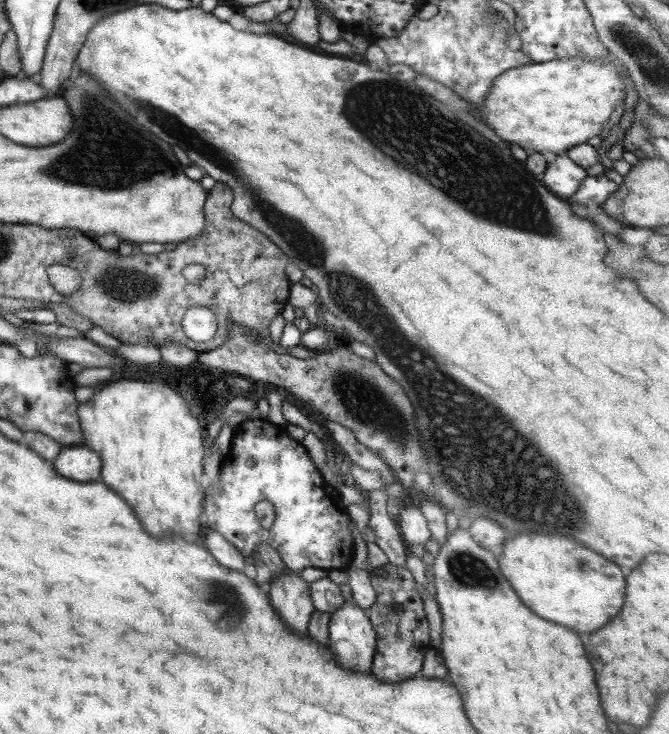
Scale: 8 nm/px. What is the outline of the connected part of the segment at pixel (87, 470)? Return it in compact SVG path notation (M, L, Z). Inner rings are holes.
M64 446L52 463L56 472L68 480L93 482L100 480L102 463L94 450L81 446Z

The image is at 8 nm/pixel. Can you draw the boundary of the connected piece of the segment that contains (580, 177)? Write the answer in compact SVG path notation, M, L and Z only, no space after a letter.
M566 153L556 155L556 158L548 162L547 166L542 183L559 198L574 196L587 177L586 169L577 166Z

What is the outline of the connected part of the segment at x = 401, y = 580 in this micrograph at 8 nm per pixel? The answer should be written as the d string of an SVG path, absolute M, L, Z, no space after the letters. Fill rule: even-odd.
M392 562L372 570L371 583L376 591L376 600L366 611L376 632L376 654L369 672L383 682L410 680L420 672L422 660L427 650L432 648L423 597L412 573L405 566L400 568Z

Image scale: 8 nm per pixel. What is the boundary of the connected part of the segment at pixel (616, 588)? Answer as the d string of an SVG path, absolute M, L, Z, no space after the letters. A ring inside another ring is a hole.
M536 532L520 534L502 544L497 561L510 586L532 612L574 632L596 632L624 604L626 580L622 570L574 540Z

